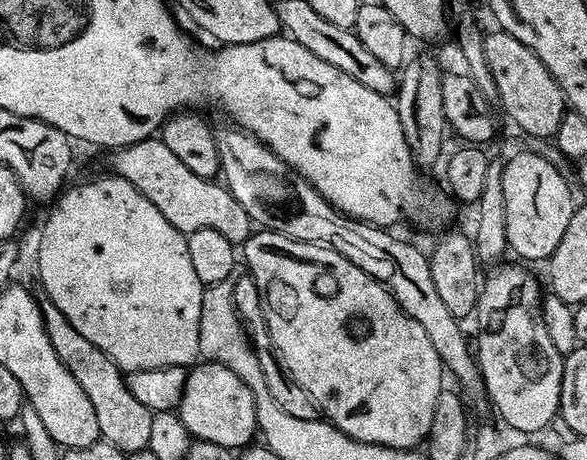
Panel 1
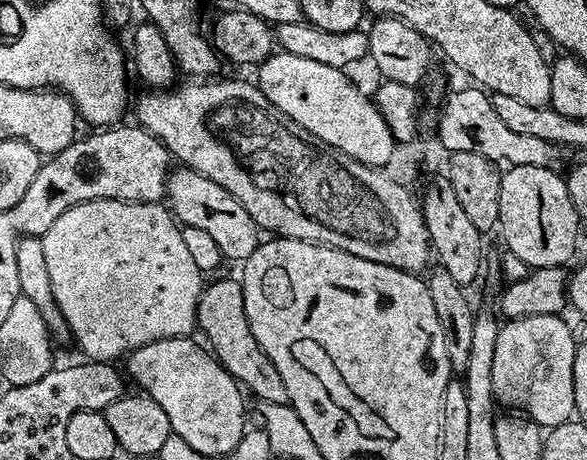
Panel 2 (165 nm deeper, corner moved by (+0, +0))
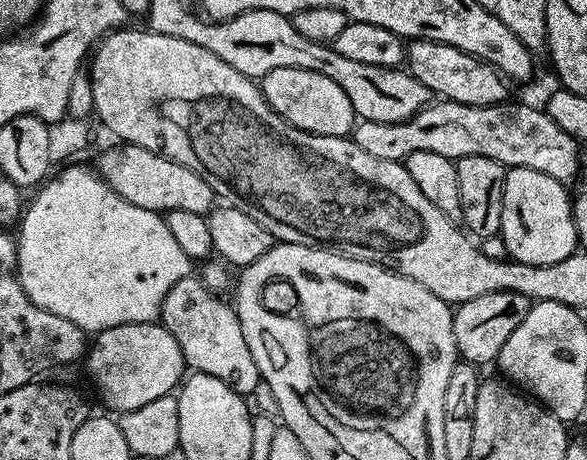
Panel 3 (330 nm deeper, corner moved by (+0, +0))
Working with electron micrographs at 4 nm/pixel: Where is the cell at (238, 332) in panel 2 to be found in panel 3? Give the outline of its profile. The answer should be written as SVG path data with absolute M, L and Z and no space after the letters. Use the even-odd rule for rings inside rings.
M186 275L170 286L170 294L162 302L159 323L174 334L174 342L178 342L185 365L192 372L210 374L236 392L249 394L262 384L258 362L254 362L254 354L246 346L246 334L242 334L235 307L220 299L224 298L208 288L199 275Z

